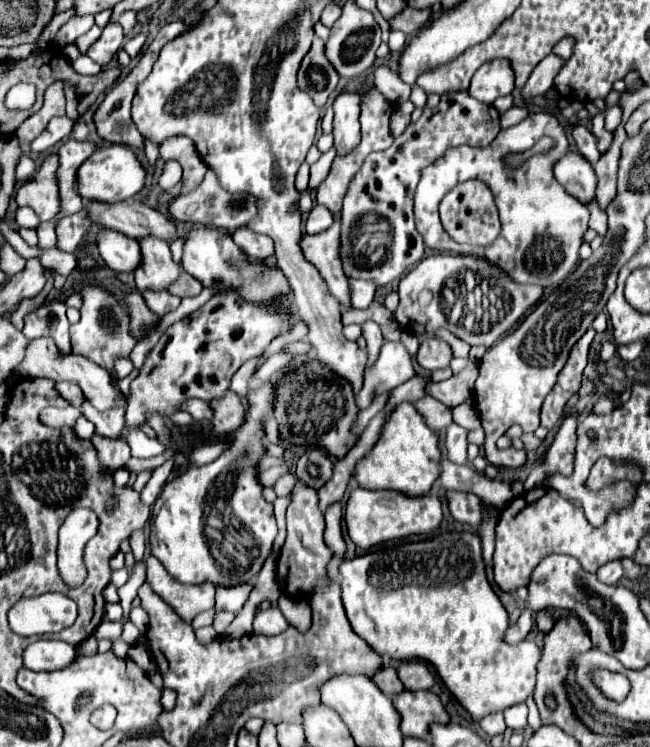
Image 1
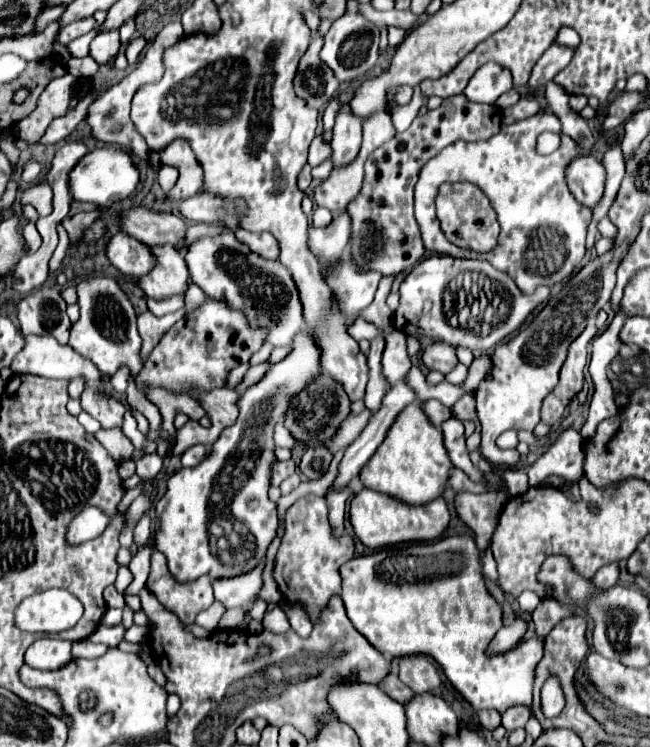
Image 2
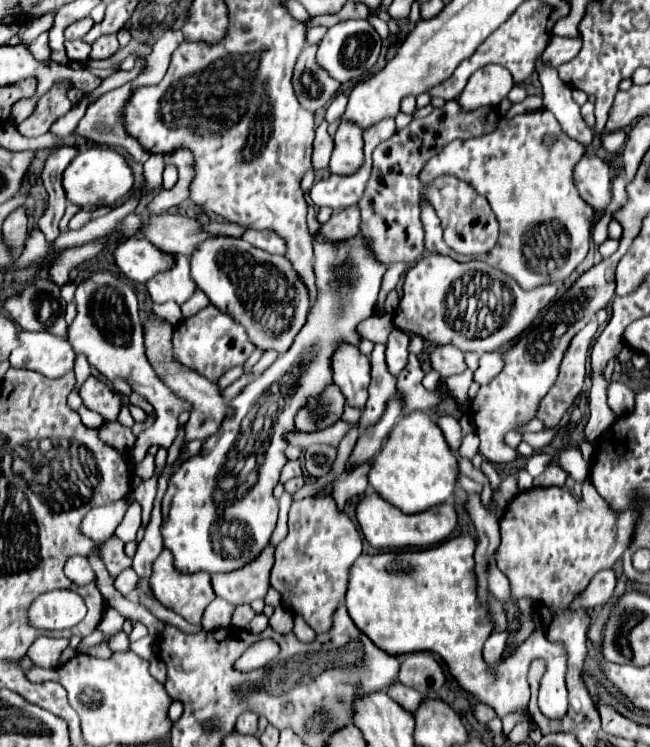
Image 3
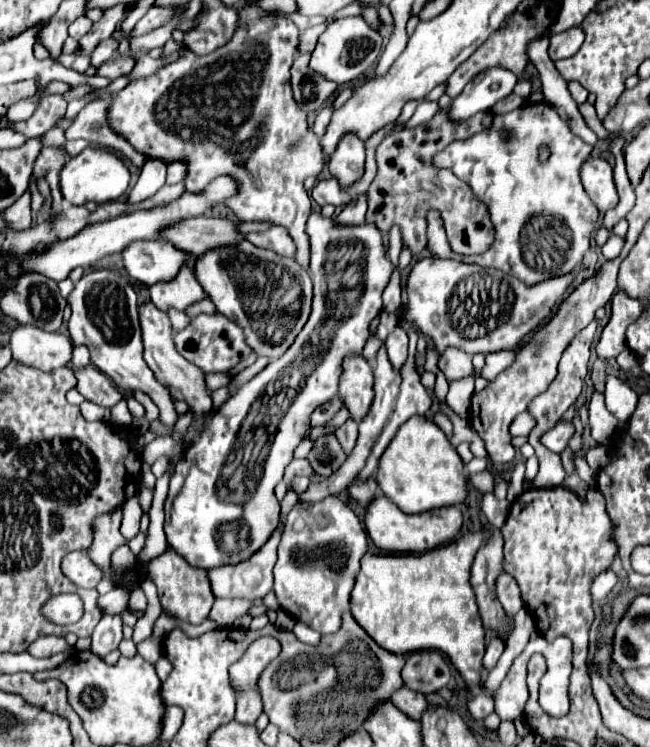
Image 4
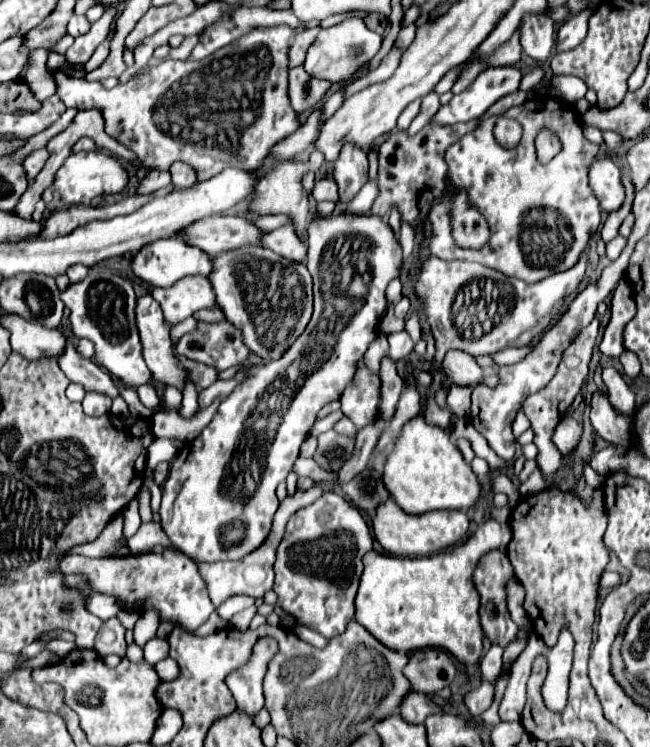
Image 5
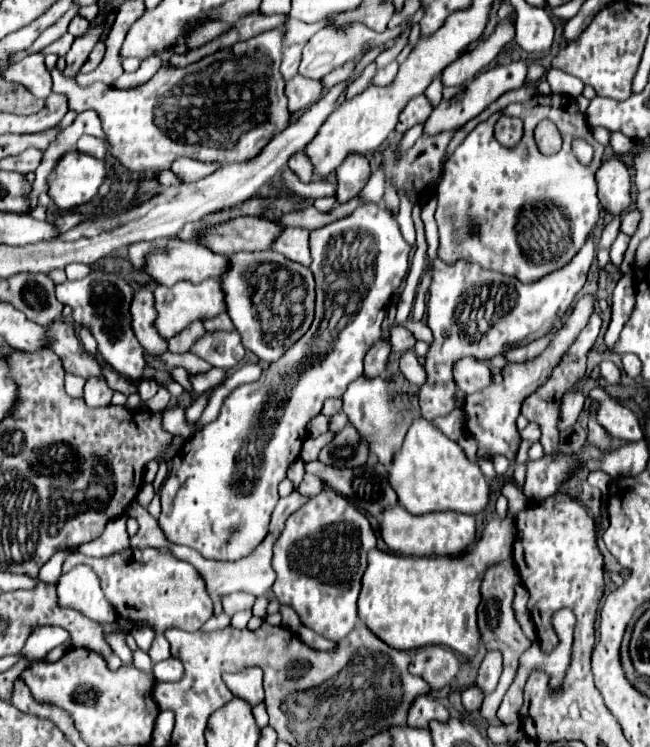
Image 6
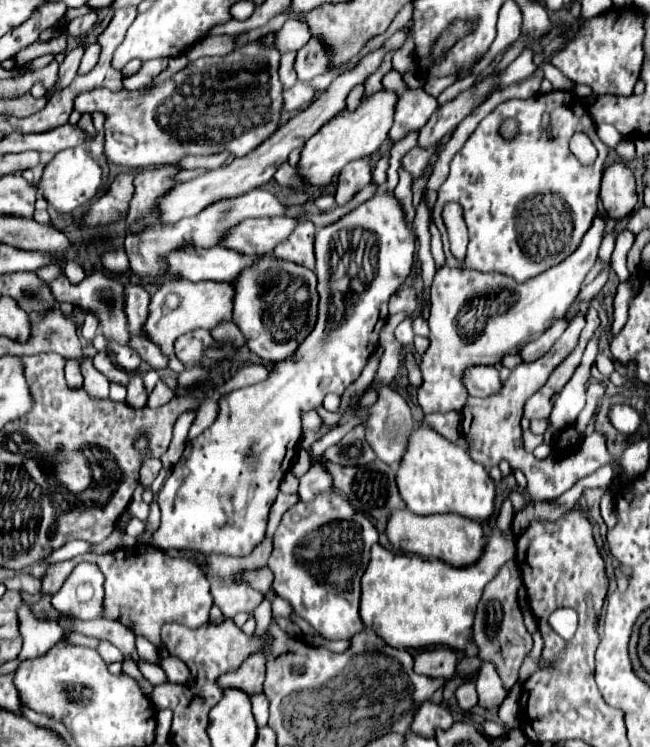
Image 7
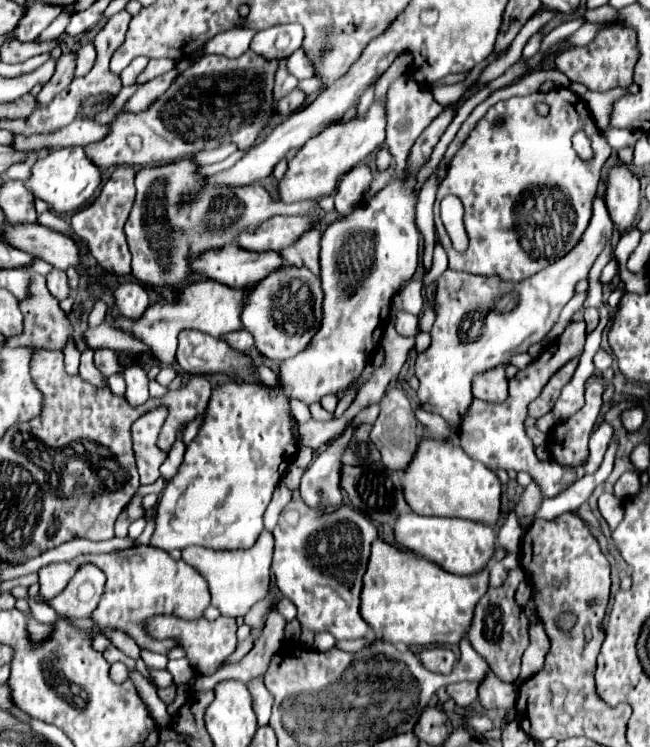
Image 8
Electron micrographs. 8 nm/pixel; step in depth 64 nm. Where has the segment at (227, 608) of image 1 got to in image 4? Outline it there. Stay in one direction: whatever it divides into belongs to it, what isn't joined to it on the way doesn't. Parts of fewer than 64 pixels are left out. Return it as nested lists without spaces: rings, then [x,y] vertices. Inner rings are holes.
[[[276,530],[270,540],[250,558],[236,566],[214,568],[208,572],[216,598],[264,598],[272,590],[272,568],[282,530]]]

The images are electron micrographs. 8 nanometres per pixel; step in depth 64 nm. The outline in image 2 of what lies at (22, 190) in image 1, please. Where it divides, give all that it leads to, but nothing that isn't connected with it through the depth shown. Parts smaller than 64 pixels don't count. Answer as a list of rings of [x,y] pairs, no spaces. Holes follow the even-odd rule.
[[[44,178],[44,180],[32,184],[30,188],[26,188],[20,196],[20,202],[22,202],[22,206],[26,206],[26,204],[34,206],[40,216],[48,216],[52,212],[52,188],[50,188],[48,180]]]

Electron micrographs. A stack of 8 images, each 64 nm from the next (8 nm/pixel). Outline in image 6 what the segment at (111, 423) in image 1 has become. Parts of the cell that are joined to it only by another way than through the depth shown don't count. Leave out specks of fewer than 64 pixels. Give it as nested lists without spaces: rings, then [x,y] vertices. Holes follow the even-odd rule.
[[[58,320],[56,324],[52,324],[52,328],[48,328],[48,332],[56,336],[56,344],[52,344],[52,350],[60,356],[62,366],[68,374],[74,374],[80,378],[92,378],[92,376],[104,378],[102,366],[98,364],[98,360],[82,350],[82,344],[76,338],[76,330],[72,324]]]

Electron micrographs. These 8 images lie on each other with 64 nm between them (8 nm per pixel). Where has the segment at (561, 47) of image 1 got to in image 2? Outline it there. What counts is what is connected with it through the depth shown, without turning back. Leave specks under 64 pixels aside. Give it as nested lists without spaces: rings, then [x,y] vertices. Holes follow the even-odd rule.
[[[562,28],[558,38],[556,38],[556,44],[558,46],[568,46],[568,48],[574,46],[576,48],[580,44],[580,36],[574,30],[570,30],[570,28]]]

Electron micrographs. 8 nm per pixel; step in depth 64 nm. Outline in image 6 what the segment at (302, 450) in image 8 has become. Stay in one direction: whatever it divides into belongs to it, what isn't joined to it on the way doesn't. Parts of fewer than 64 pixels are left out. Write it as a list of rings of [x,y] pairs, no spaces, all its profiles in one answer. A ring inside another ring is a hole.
[[[296,460],[296,462],[288,468],[288,480],[294,484],[294,488],[298,488],[302,476],[304,476],[304,462],[302,462],[302,460]]]

